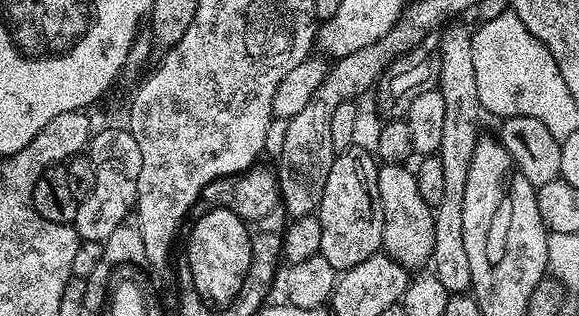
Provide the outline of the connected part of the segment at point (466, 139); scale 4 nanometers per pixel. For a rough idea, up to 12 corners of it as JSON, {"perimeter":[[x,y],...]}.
{"perimeter":[[472,32],[437,39],[445,194],[433,208],[430,266],[447,291],[471,291],[465,181],[481,138]]}

